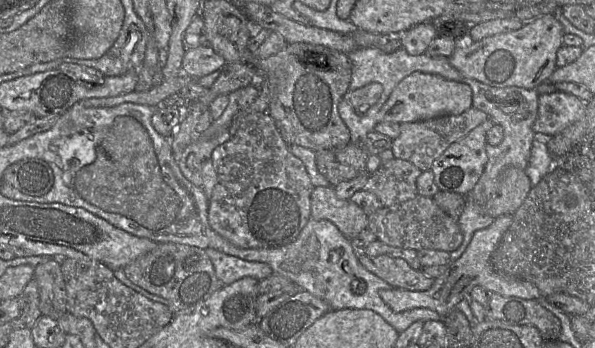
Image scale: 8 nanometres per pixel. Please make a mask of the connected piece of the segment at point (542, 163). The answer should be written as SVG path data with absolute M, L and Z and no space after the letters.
M535 134L528 166L524 169L535 187L555 167L563 166L563 159L555 159L549 152L546 141L548 135Z

